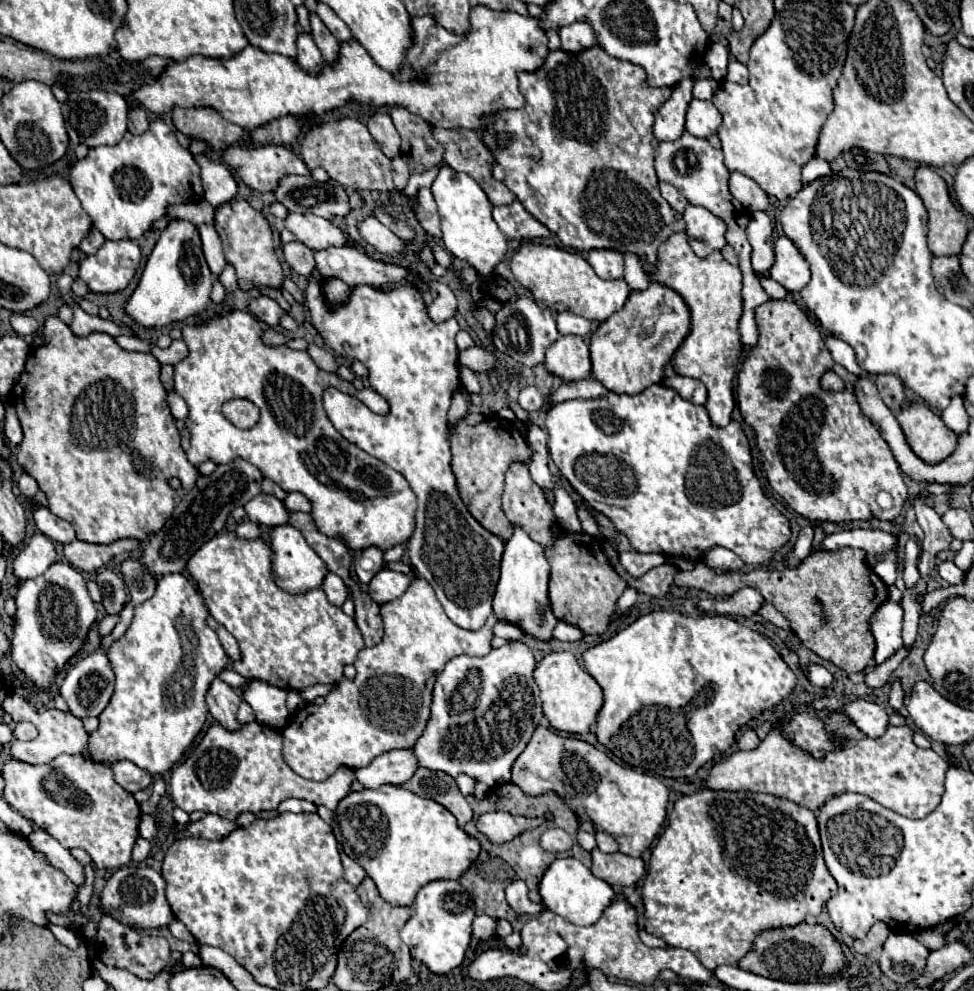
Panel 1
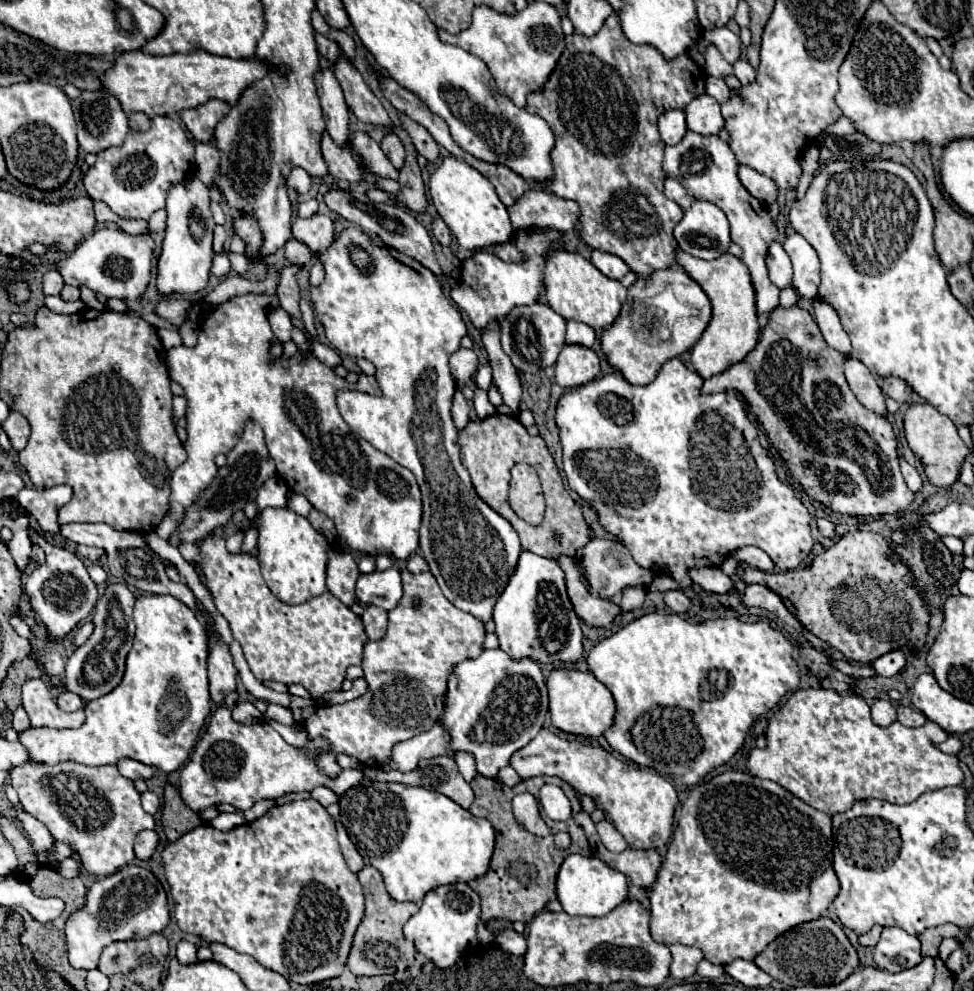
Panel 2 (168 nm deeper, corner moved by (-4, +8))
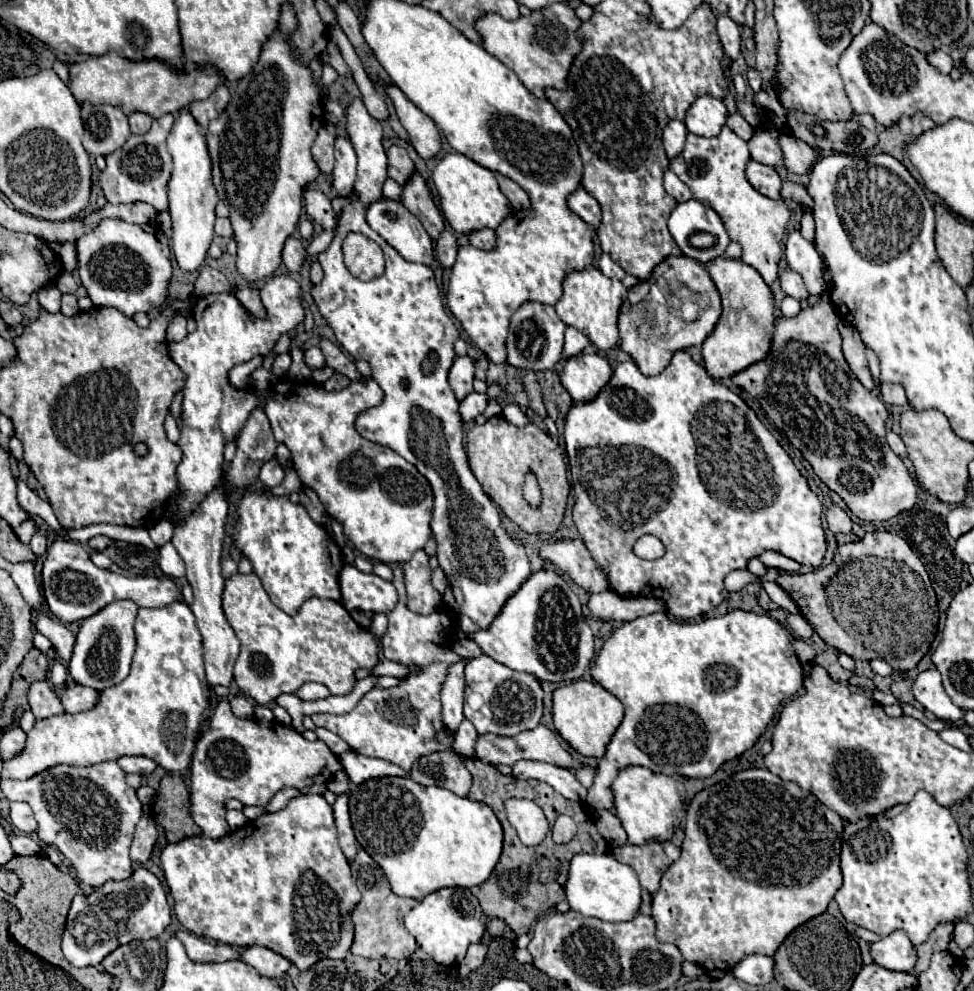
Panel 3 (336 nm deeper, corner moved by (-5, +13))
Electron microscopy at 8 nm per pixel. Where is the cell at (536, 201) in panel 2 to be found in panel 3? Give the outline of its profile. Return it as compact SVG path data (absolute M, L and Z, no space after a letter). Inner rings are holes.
M577 189L575 193L571 193L567 197L567 207L577 215L581 217L587 225L591 225L593 229L599 227L601 223L601 209L599 209L599 203L585 191L585 189Z

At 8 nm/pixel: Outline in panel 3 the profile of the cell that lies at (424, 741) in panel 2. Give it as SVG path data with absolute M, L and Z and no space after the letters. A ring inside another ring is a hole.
M465 661L451 665L449 675L443 683L441 701L443 701L443 727L449 735L455 735L457 727L463 721L463 691L465 691L465 677L463 677Z

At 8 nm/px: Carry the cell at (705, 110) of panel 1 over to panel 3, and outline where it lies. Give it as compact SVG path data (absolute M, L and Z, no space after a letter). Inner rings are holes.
M701 95L697 101L691 103L685 125L689 133L701 135L701 137L713 137L721 131L721 127L727 121L727 107L721 99L711 95Z

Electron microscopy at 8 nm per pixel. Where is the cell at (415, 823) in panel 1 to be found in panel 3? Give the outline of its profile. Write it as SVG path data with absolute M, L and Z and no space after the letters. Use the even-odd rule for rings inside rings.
M379 777L363 781L349 791L349 813L359 845L385 871L391 889L399 897L423 899L443 887L481 885L499 861L503 829L491 807L485 803L457 797L441 787L423 787L409 777Z

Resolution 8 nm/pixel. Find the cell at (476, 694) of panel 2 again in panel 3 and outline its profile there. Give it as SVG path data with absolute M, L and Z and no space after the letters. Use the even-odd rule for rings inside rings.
M489 655L469 659L465 665L465 719L469 719L477 735L493 733L499 737L515 737L521 731L535 729L543 715L545 691L541 681L531 673L519 673L493 661Z

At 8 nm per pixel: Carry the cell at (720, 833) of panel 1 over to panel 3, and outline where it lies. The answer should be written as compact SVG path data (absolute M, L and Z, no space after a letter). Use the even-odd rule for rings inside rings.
M745 769L739 771L703 791L699 791L693 801L687 807L687 819L685 819L685 839L681 845L681 857L663 873L661 877L661 889L653 895L653 919L657 923L657 939L661 943L673 943L679 947L683 959L697 963L703 969L723 969L731 971L733 965L737 965L743 957L761 953L761 955L773 955L777 947L783 943L783 939L801 923L813 919L815 915L825 913L829 901L835 897L837 889L843 883L841 871L839 871L839 853L841 853L841 831L843 821L837 813L833 813L829 807L821 805L819 801L809 793L803 791L799 785L779 779L777 775L769 773L769 769Z

